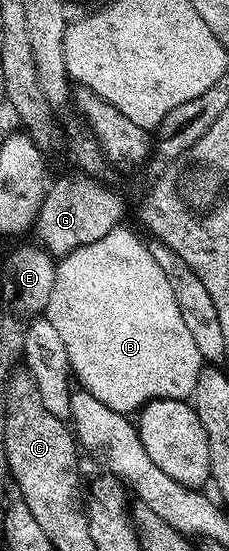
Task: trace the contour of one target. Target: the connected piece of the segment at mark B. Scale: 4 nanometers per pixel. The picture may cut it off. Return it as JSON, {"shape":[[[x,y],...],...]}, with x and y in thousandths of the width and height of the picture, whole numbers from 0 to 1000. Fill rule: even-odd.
{"shape":[[[555,408],[480,416],[480,423],[463,423],[463,430],[441,430],[432,437],[393,437],[393,445],[358,445],[341,452],[323,452],[245,477],[236,526],[218,532],[201,575],[218,583],[218,590],[236,590],[253,612],[271,612],[271,626],[288,626],[297,659],[328,690],[336,684],[362,708],[428,721],[428,728],[445,728],[445,735],[480,735],[480,742],[572,755],[581,750],[607,748],[611,740],[664,724],[834,726],[847,706],[865,699],[865,677],[873,668],[895,664],[900,655],[865,641],[865,626],[847,626],[847,617],[812,599],[812,588],[795,584],[795,568],[777,568],[777,546],[760,546],[760,525],[742,525],[742,510],[725,510],[725,495],[707,495],[690,474],[672,474],[672,466],[655,466],[642,439],[624,432],[611,436]]]}

